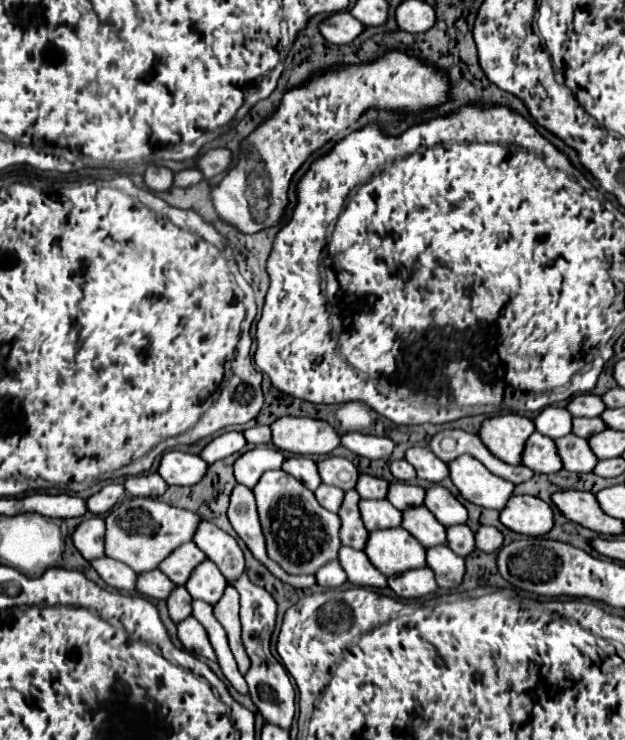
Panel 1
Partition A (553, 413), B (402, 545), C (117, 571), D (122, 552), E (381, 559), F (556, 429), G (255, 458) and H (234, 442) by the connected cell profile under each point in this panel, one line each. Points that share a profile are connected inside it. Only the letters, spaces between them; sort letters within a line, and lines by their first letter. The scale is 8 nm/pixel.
A F
B E
C
D
G
H

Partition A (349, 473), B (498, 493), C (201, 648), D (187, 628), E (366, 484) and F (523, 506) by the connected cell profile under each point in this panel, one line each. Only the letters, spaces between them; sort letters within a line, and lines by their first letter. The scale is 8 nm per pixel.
A
B
C D
E
F

